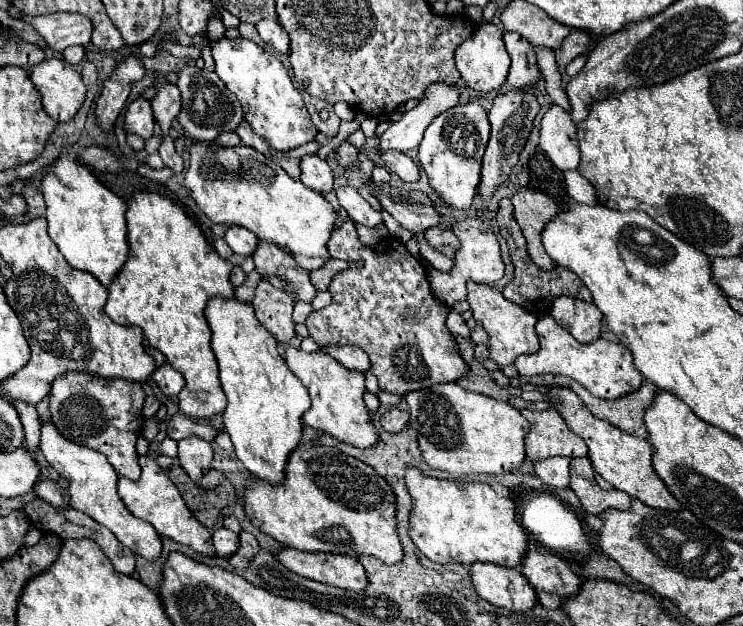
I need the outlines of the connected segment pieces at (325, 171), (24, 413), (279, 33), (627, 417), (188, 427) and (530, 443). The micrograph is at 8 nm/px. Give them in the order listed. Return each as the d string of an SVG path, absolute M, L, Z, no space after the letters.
M317 155L301 157L301 183L313 191L333 191L333 171L329 163Z
M13 401L13 405L15 405L15 409L23 421L23 427L25 427L25 449L29 453L35 453L37 445L39 445L39 415L37 415L35 407L29 403Z
M275 17L269 19L261 19L257 23L257 31L261 35L261 39L277 53L289 53L289 35L285 33L285 29L281 29L279 21Z
M563 375L555 377L555 385L573 389L595 417L609 421L611 425L615 425L621 431L631 433L635 437L647 437L643 413L653 403L653 395L657 393L657 387L651 381L643 383L637 391L627 393L617 399L597 399L587 389L583 389L579 383L575 383L573 379L563 377Z
M181 413L173 415L167 421L167 437L171 437L173 441L181 441L181 439L191 437L191 435L197 435L197 437L203 437L203 439L213 441L213 437L217 433L219 433L217 429L213 429L209 425L203 425L203 423L195 423L195 421L191 421L189 417L185 417Z
M525 409L521 415L531 423L529 433L525 435L525 455L531 461L547 457L583 457L587 455L587 445L577 437L561 419L555 409L531 411Z

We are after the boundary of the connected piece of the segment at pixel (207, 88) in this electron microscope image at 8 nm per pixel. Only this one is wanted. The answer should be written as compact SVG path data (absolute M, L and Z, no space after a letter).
M187 65L177 73L177 87L181 91L181 107L183 107L183 131L187 131L193 139L217 139L219 133L235 131L243 121L241 103L237 97L225 89L221 79L207 69L199 69L195 65Z

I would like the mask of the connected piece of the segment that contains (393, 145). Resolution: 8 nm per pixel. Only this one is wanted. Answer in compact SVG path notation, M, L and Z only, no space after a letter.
M429 83L417 107L403 113L403 117L389 125L389 129L381 135L379 149L393 151L409 151L417 149L427 125L439 113L455 107L459 103L459 87L445 83Z

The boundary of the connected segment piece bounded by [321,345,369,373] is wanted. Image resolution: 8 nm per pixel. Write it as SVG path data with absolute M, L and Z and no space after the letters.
M325 345L321 347L321 353L331 355L335 361L345 365L347 369L355 371L369 371L369 357L359 347L339 347L339 345Z

